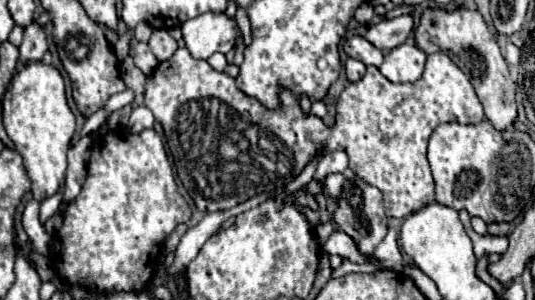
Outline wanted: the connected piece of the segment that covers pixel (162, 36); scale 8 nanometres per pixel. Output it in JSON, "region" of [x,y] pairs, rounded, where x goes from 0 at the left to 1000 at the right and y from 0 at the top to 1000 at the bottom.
{"region":[[[288,100],[284,120],[280,120],[280,133],[277,133],[277,153],[280,153],[280,167],[288,173],[288,187],[299,207],[314,200],[333,167],[329,133],[310,100]]]}

